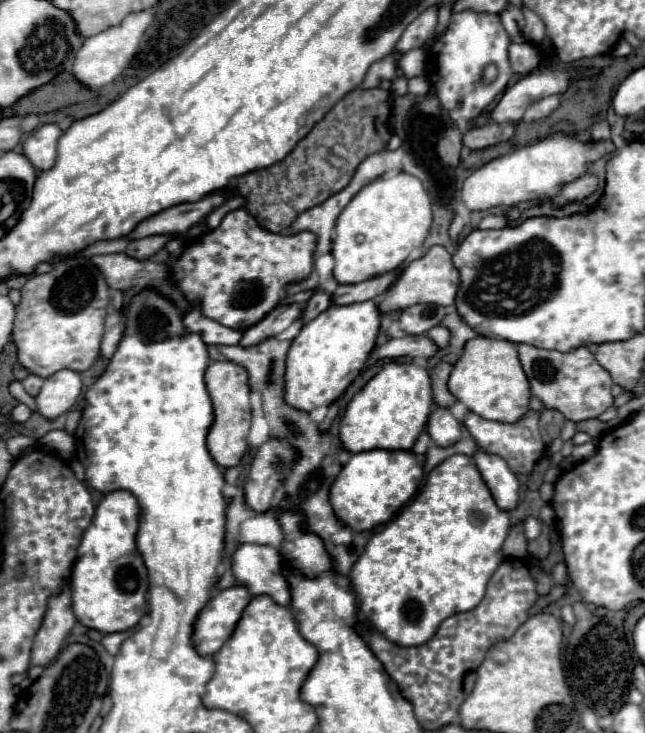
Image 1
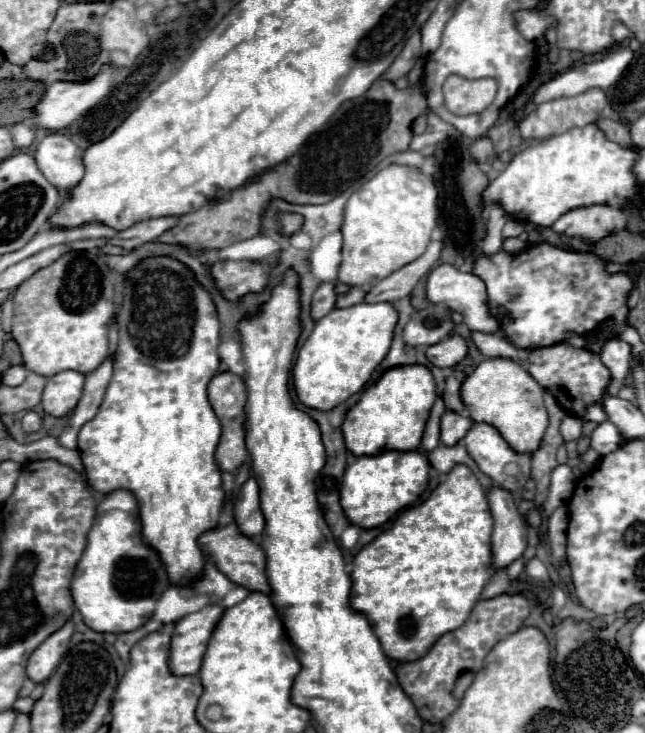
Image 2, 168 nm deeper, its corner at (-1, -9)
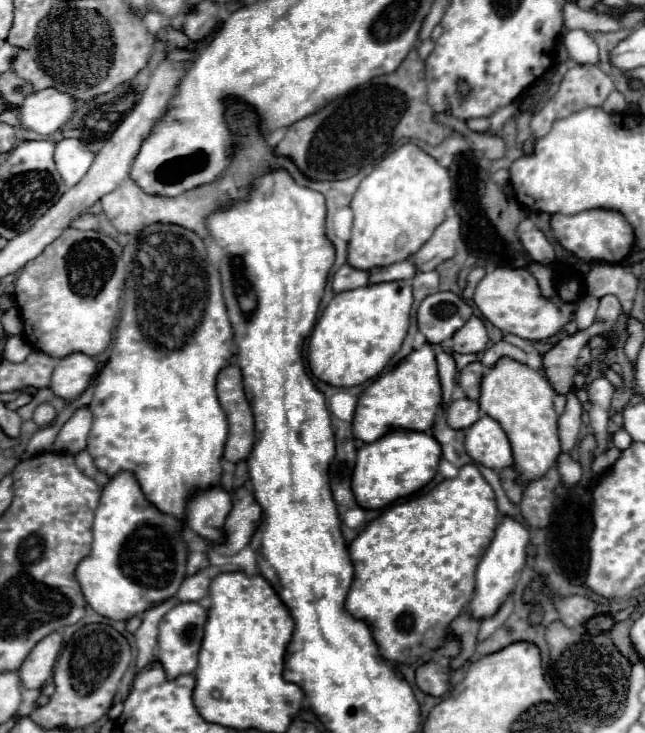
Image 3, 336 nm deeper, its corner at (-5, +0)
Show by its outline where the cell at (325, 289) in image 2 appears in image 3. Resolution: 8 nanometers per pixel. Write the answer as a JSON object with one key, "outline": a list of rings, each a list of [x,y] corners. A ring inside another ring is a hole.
{"outline":[[[344,264],[336,274],[334,274],[334,292],[344,292],[344,290],[352,290],[352,288],[360,288],[366,286],[370,280],[370,272],[368,270],[356,270],[350,264]]]}

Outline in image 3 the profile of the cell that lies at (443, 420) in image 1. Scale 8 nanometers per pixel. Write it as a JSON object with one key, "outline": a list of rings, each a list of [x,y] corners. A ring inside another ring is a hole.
{"outline":[[[460,398],[448,404],[448,426],[464,430],[472,426],[480,418],[480,406],[474,400]]]}

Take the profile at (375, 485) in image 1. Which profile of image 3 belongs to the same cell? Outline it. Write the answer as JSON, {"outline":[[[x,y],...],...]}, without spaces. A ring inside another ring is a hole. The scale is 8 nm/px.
{"outline":[[[392,430],[390,434],[378,438],[378,442],[364,444],[358,450],[358,460],[352,476],[354,496],[366,510],[386,508],[388,504],[422,490],[434,478],[440,458],[442,448],[432,434],[414,430]]]}

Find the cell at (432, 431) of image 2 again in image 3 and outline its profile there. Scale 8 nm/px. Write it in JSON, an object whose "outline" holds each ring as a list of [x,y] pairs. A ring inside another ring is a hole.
{"outline":[[[440,350],[436,354],[436,362],[438,362],[438,376],[440,376],[440,382],[442,382],[442,394],[444,394],[444,408],[450,404],[452,400],[452,392],[456,388],[456,364],[454,364],[454,356]]]}

